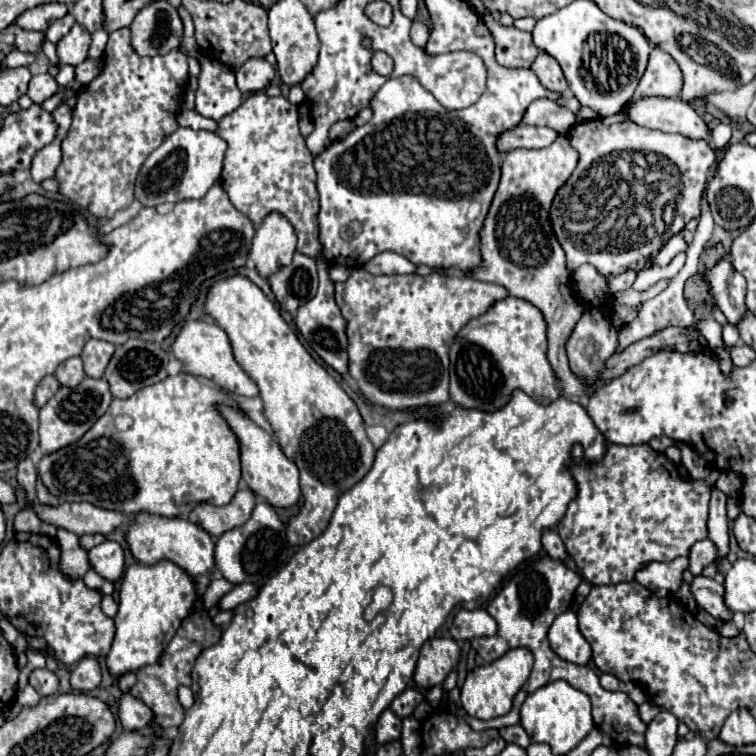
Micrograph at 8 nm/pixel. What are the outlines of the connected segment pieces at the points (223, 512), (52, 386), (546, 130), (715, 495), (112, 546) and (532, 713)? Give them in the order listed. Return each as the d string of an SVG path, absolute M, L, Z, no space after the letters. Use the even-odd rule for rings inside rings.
M242 487L228 505L216 507L210 503L200 503L190 511L188 519L212 537L220 537L220 533L234 529L236 525L244 525L244 521L248 521L248 513L252 513L252 505L256 505L256 495L248 487Z
M46 375L46 377L40 381L38 389L36 389L36 405L42 407L58 389L60 389L60 383L56 381L56 377L54 377L54 375Z
M518 125L514 129L508 129L498 135L496 147L498 153L504 157L508 151L524 147L524 149L542 149L548 147L558 133L550 127L530 127L530 125Z
M712 489L710 497L710 519L708 519L708 537L718 547L718 557L728 553L728 517L726 517L726 495L720 489Z
M104 541L90 549L92 569L108 581L118 581L124 573L124 551L116 541Z
M552 681L526 697L520 709L520 725L534 743L548 743L554 755L566 755L594 729L590 711L592 707L586 693L572 689L566 681Z

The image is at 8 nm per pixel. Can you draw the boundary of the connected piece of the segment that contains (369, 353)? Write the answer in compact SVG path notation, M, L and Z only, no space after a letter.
M352 269L350 277L344 283L334 283L334 299L336 305L342 311L342 317L346 319L346 337L348 337L348 375L358 383L358 391L362 393L364 401L376 407L382 407L384 411L390 413L410 413L420 407L434 407L434 405L444 405L448 403L448 349L456 337L456 333L472 319L484 313L494 301L500 301L508 295L508 291L502 285L496 283L482 283L482 281L472 281L472 277L464 275L442 275L442 273L432 273L432 275L372 275L366 269Z

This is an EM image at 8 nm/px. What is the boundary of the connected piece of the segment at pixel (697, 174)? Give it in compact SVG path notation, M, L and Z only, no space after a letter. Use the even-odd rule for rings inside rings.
M602 121L576 123L568 137L580 159L550 205L550 223L566 253L566 267L570 273L584 263L594 265L598 273L606 277L624 273L626 269L644 269L650 257L656 255L674 233L684 229L686 221L700 215L700 195L714 163L714 151L706 141L644 129L632 121L608 127ZM622 151L656 153L662 157L662 165L656 165L656 185L648 185L648 197L652 197L652 201L644 205L636 203L630 213L624 207L610 209L608 205L616 183L616 173L612 171L614 159L610 161L610 155L620 155ZM668 203L674 203L672 221L664 219L664 207Z

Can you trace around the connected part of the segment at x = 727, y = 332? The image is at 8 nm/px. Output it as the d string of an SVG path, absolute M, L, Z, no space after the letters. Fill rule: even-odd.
M726 325L722 329L722 341L724 341L726 347L734 347L734 345L740 343L740 335L738 335L738 331L732 325Z

